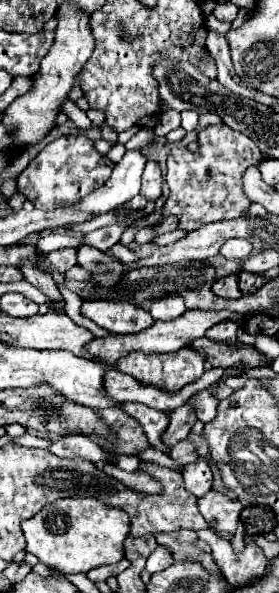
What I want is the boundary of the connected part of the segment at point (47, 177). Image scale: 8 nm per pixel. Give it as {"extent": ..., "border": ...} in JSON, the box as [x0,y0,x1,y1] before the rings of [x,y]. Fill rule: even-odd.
{"extent":[18,134,114,210],"border":[[[84,134],[62,136],[50,142],[18,176],[18,190],[24,194],[38,210],[56,210],[76,204],[86,194],[104,186],[110,178],[114,162],[108,156],[102,156],[90,138]]]}

